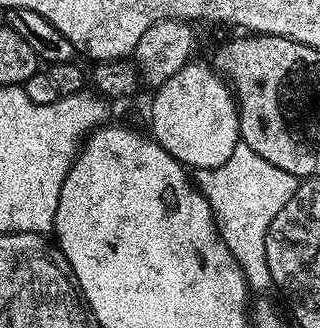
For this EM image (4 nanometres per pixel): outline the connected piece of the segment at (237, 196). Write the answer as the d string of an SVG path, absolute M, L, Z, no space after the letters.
M238 142L237 148L223 161L211 169L196 169L195 186L203 198L211 205L213 220L217 222L217 232L231 249L231 255L243 269L250 288L257 293L265 293L273 287L271 268L267 265L267 229L271 221L291 201L299 186L298 176L287 173L271 161L263 161L255 149Z

